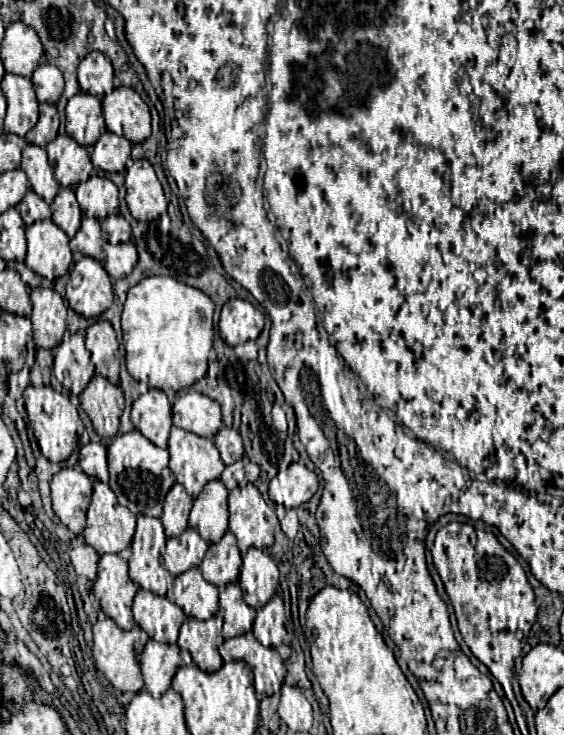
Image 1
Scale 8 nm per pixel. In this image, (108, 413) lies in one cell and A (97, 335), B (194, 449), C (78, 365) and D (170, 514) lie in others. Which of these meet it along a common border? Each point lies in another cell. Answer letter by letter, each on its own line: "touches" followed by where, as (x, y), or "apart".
A: touches (107, 379)
B: apart
C: touches (86, 386)
D: apart

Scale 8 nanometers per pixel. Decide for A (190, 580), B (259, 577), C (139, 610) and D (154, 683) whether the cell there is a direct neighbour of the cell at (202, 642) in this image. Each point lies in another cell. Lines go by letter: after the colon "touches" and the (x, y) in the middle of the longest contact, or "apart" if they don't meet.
A: touches (201, 619)
B: apart
C: touches (179, 629)
D: touches (187, 650)

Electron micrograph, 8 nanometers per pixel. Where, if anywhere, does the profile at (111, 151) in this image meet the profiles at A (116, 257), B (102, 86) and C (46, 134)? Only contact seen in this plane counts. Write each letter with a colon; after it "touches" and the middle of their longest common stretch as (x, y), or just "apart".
A: apart
B: apart
C: apart

